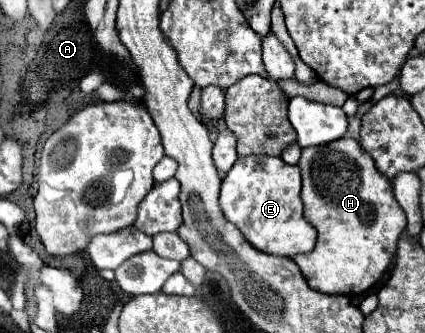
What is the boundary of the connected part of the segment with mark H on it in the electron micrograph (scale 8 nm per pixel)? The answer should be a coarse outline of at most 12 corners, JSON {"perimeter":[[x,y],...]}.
{"perimeter":[[349,137],[303,149],[295,255],[315,291],[367,291],[407,225]]}

